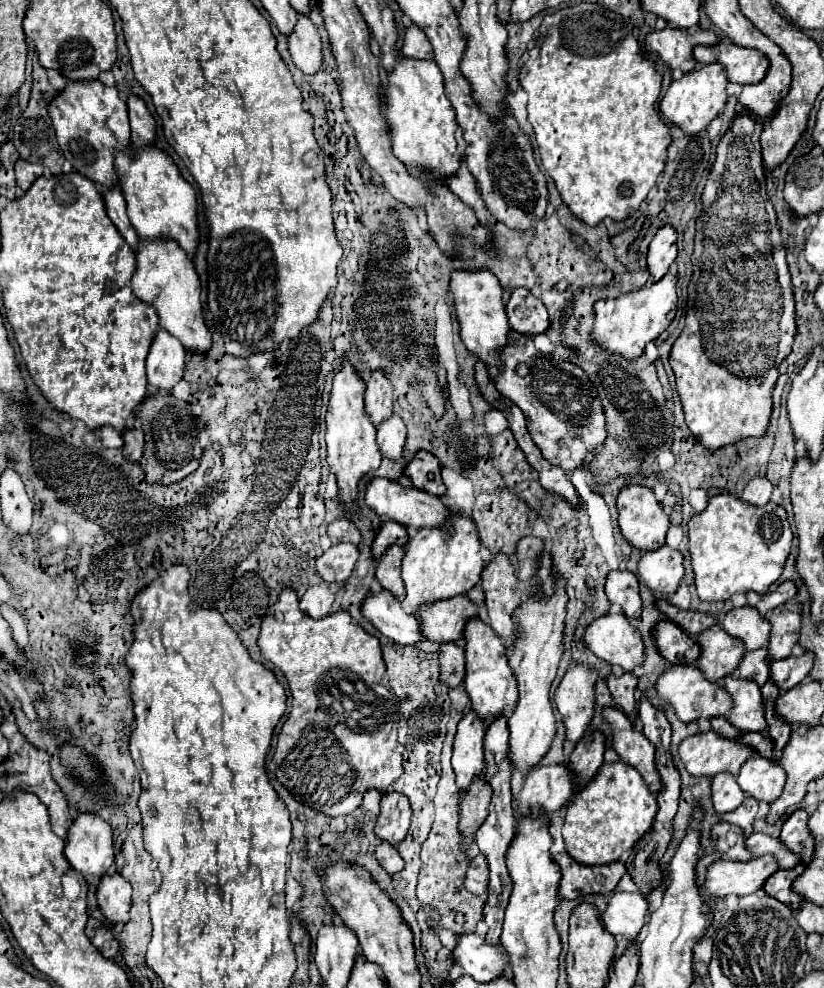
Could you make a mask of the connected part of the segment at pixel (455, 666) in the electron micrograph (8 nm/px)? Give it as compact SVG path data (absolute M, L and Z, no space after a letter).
M445 643L439 649L441 663L441 683L447 687L457 687L465 677L465 649L459 643Z

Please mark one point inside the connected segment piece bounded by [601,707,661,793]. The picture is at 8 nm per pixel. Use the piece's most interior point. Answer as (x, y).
(633, 748)

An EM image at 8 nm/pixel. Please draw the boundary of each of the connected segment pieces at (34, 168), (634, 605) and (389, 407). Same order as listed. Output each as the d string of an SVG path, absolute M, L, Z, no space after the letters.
M19 159L15 163L15 177L17 177L17 185L27 191L31 187L31 183L43 175L43 165L41 163L27 163L23 159Z
M625 569L611 571L605 581L605 593L611 603L621 605L623 613L631 619L641 615L641 599L639 599L639 585L633 573Z
M381 367L371 371L367 377L365 407L375 425L393 413L393 385L387 379L387 371Z

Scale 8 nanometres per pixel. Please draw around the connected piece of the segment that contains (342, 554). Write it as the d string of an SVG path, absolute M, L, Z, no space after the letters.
M337 543L317 559L317 571L329 583L343 583L349 579L355 567L357 555L359 551L355 545Z

